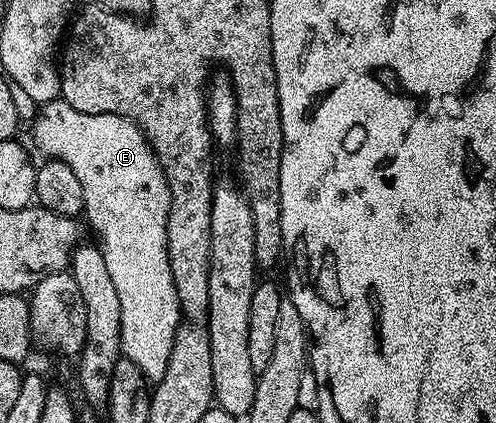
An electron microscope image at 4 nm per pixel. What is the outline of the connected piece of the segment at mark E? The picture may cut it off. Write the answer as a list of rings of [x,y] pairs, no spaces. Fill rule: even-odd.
[[[61,98],[50,100],[49,103],[42,105],[38,109],[39,112],[35,116],[35,121],[31,124],[31,136],[35,139],[35,144],[44,153],[44,157],[52,160],[60,160],[65,162],[65,166],[69,166],[73,170],[73,174],[77,174],[77,178],[81,181],[81,186],[85,190],[85,202],[83,203],[83,212],[87,220],[91,223],[93,231],[99,235],[98,243],[103,249],[103,257],[105,258],[105,267],[109,270],[109,274],[113,278],[113,286],[117,289],[117,299],[121,302],[121,352],[126,359],[135,363],[139,371],[143,373],[148,381],[158,382],[162,379],[167,370],[169,356],[173,350],[175,342],[175,332],[178,331],[181,323],[181,309],[179,306],[179,298],[175,289],[175,282],[171,267],[169,266],[169,254],[167,253],[167,219],[169,218],[169,206],[171,205],[171,191],[167,185],[165,174],[161,170],[159,160],[155,156],[155,152],[151,149],[151,144],[147,140],[147,135],[139,129],[131,120],[126,120],[123,116],[117,115],[115,112],[106,112],[105,114],[85,114],[79,112],[73,106],[69,106]]]

